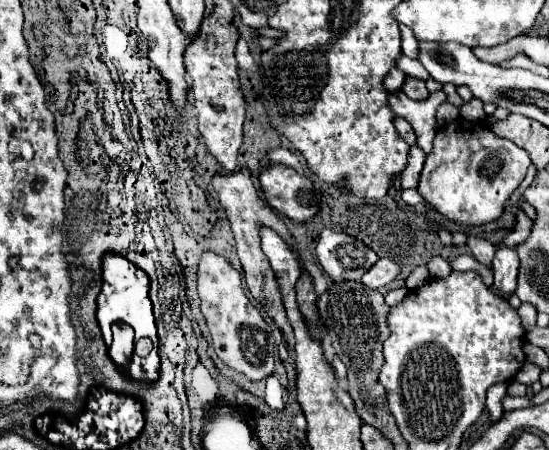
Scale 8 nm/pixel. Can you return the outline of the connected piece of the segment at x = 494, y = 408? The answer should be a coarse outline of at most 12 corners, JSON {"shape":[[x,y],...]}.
{"shape":[[496,383],[486,393],[492,423],[504,413],[500,401],[508,383]]}

